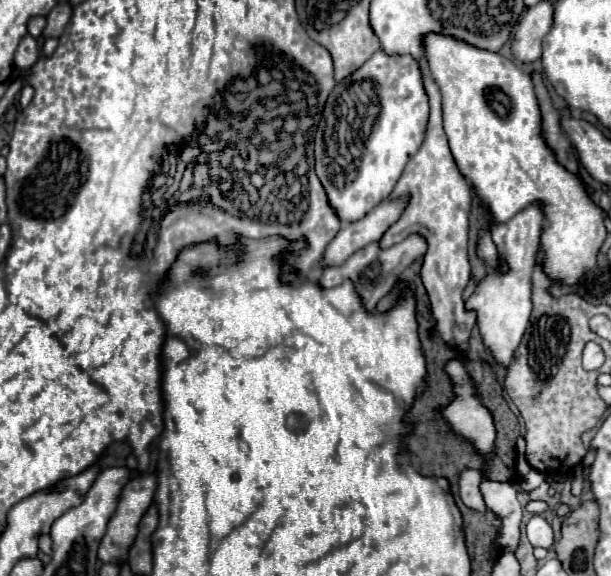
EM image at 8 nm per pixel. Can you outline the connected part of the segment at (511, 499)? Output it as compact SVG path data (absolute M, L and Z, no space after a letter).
M484 477L480 489L488 509L502 519L502 529L496 539L496 547L504 551L516 551L520 543L520 521L522 521L522 507L516 499L518 485L496 483Z

